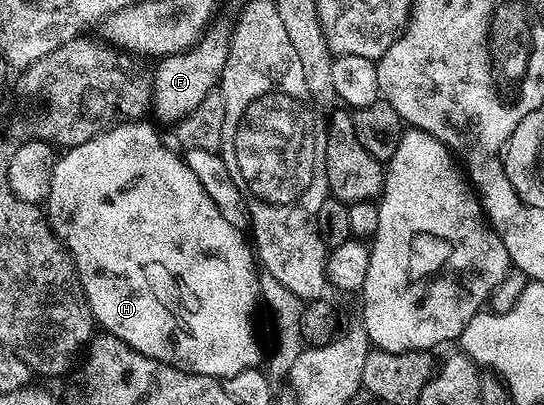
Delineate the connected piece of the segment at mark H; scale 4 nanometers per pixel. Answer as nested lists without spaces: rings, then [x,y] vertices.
[[[135,121],[133,123],[117,124],[104,134],[97,135],[92,141],[88,141],[84,145],[76,145],[75,147],[69,148],[65,153],[59,154],[54,168],[52,169],[52,185],[50,186],[50,192],[48,193],[48,197],[44,204],[44,214],[49,222],[51,230],[54,231],[55,238],[57,238],[59,243],[66,248],[70,258],[74,260],[74,270],[78,273],[78,280],[82,286],[82,292],[86,294],[90,312],[94,314],[95,324],[97,324],[105,334],[114,335],[120,341],[127,343],[132,349],[136,349],[140,353],[144,353],[156,361],[170,363],[176,369],[180,369],[181,371],[191,371],[197,375],[212,375],[215,379],[221,381],[230,375],[240,373],[249,367],[258,367],[260,363],[260,361],[258,361],[258,339],[254,336],[254,306],[259,306],[260,303],[260,296],[258,293],[259,272],[257,270],[254,271],[254,267],[256,268],[256,255],[252,250],[251,244],[248,242],[247,236],[243,234],[241,230],[234,228],[232,225],[228,224],[227,221],[224,221],[220,209],[216,207],[208,193],[201,187],[196,179],[196,175],[194,175],[189,167],[187,167],[183,156],[179,153],[177,155],[174,151],[169,151],[169,149],[162,144],[161,137],[158,136],[157,129],[159,130],[159,128],[155,126],[153,122],[150,122],[151,124],[146,122],[147,121]]]

